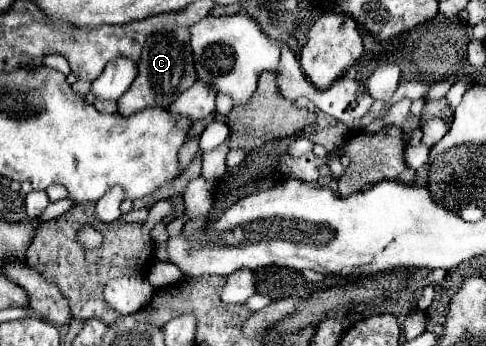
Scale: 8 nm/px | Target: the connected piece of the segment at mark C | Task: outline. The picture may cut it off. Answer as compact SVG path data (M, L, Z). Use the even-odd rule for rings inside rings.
M177 26L177 30L163 30L163 32L153 32L141 52L141 60L137 64L139 74L133 80L131 88L117 100L119 104L119 114L121 116L131 116L135 112L141 112L149 106L161 106L169 108L171 102L193 82L197 80L197 72L193 68L193 50L189 46L189 26Z

